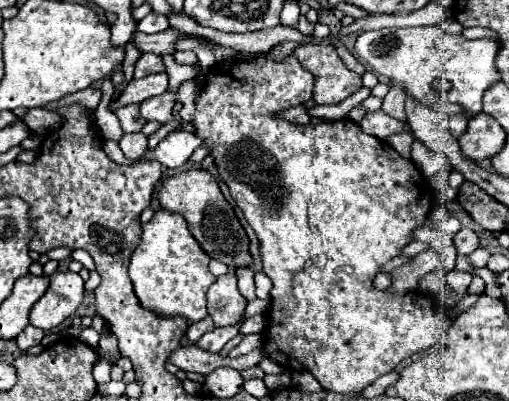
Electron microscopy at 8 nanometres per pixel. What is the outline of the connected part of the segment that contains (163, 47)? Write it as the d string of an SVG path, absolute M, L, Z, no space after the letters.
M168 27L166 31L160 31L154 35L134 33L134 41L142 53L152 51L156 55L172 55L172 53L176 53L176 39L180 39L180 35L184 35L184 33Z

